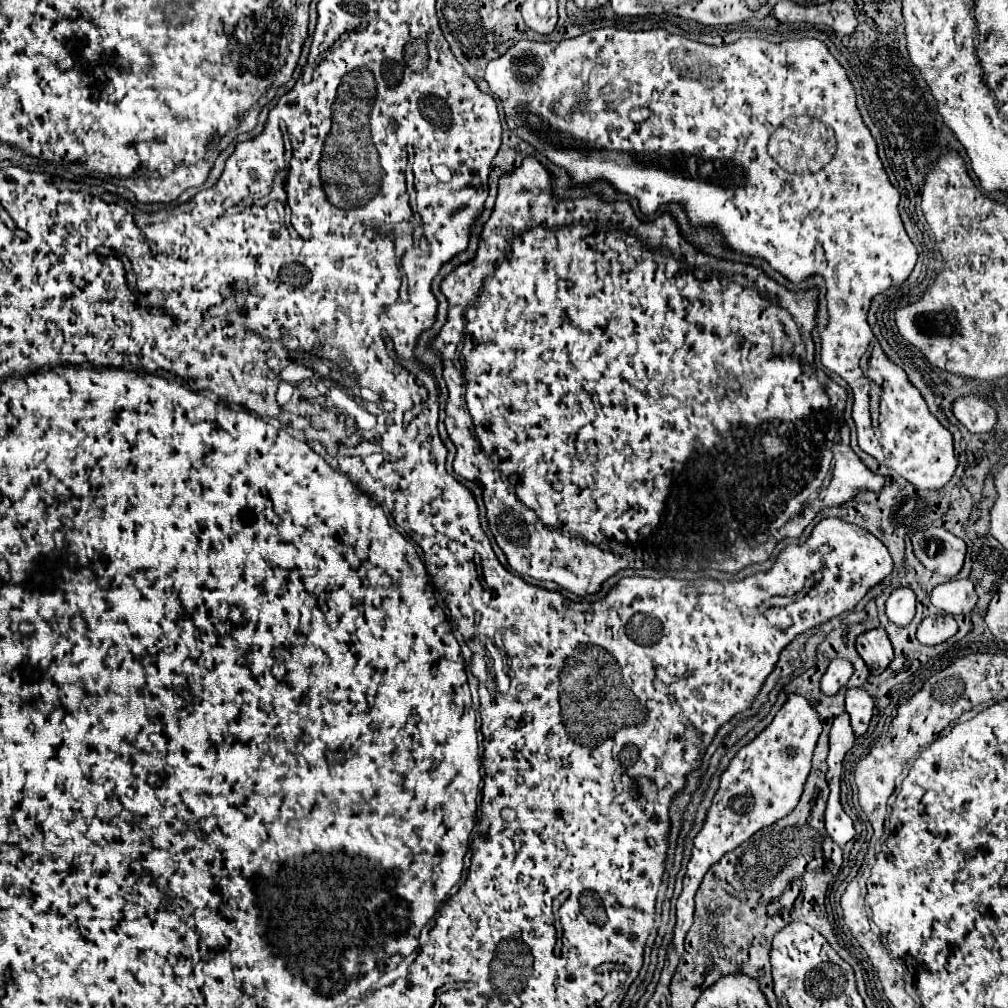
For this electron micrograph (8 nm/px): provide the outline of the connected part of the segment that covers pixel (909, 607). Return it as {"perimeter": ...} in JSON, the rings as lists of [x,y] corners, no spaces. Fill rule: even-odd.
{"perimeter":[[[897,587],[887,603],[885,603],[885,609],[887,609],[887,617],[899,625],[899,627],[905,627],[911,623],[911,619],[915,617],[915,593],[911,587]]]}

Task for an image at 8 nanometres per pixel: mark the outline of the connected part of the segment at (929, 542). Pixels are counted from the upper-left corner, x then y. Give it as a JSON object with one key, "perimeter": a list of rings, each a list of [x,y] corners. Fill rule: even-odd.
{"perimeter":[[[927,527],[911,535],[915,557],[943,577],[955,577],[965,559],[965,541],[943,527]]]}

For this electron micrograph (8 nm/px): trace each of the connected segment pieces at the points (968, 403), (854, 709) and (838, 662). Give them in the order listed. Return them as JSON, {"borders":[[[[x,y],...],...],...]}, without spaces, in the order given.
{"borders":[[[[965,395],[953,401],[953,415],[971,431],[987,433],[995,427],[995,409],[977,395]]],[[[851,687],[847,689],[847,697],[845,697],[845,711],[851,715],[851,725],[855,735],[863,735],[869,727],[869,721],[873,717],[873,697],[869,695],[869,691],[865,691],[863,687]]],[[[833,659],[821,679],[821,689],[827,695],[835,695],[853,675],[853,665],[847,659]]]]}

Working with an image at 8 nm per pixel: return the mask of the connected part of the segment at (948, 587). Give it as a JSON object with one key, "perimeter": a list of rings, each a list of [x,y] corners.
{"perimeter":[[[951,579],[931,591],[931,603],[951,615],[969,613],[977,603],[977,593],[969,579]]]}

